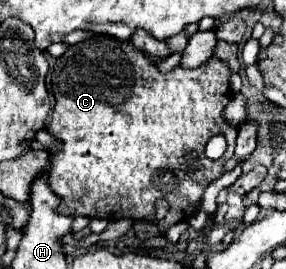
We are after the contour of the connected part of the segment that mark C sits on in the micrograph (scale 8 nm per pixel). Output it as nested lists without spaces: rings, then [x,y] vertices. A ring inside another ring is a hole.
[[[98,36],[98,38],[90,38],[90,40],[84,40],[84,42],[78,42],[74,46],[68,48],[68,52],[64,56],[60,56],[50,72],[50,78],[52,78],[52,92],[54,92],[54,98],[56,98],[56,106],[54,106],[54,112],[52,112],[52,120],[48,122],[48,130],[62,142],[60,148],[56,152],[52,152],[52,166],[50,166],[50,186],[52,190],[62,196],[62,214],[66,216],[88,216],[88,218],[104,218],[104,220],[120,220],[120,218],[130,218],[130,220],[150,220],[150,222],[156,222],[154,218],[154,202],[158,198],[166,198],[168,204],[170,204],[170,210],[166,214],[164,220],[158,220],[158,228],[160,232],[166,232],[172,224],[176,222],[184,222],[184,220],[190,220],[198,208],[200,208],[200,200],[202,200],[202,192],[204,188],[218,176],[222,174],[222,166],[226,160],[232,158],[234,154],[234,146],[236,146],[236,136],[238,136],[238,130],[234,126],[228,126],[224,124],[224,118],[222,118],[222,110],[224,106],[228,104],[228,100],[232,98],[232,92],[230,92],[230,86],[228,86],[228,76],[230,76],[230,70],[224,62],[220,62],[218,58],[210,58],[206,64],[194,68],[194,70],[184,70],[184,68],[174,68],[166,74],[158,72],[156,66],[140,52],[136,50],[130,42],[118,42],[118,40],[112,40],[108,36]],[[216,134],[224,134],[226,140],[228,140],[228,148],[224,152],[224,156],[220,160],[210,160],[206,154],[204,154],[204,148],[208,144],[208,140]]]

